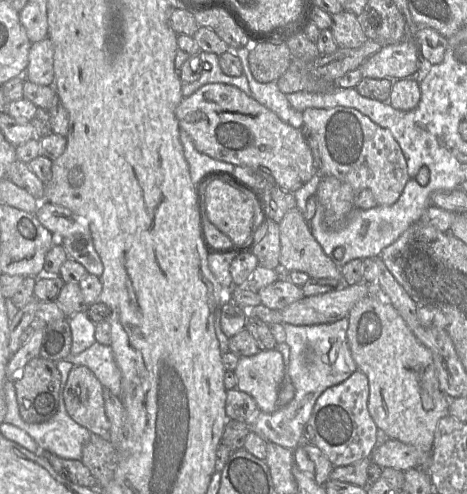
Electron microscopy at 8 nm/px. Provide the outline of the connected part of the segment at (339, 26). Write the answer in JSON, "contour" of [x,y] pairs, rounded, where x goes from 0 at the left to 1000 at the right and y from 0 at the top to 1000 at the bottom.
{"contour":[[[734,20],[709,32],[707,59],[724,97],[767,97],[788,81],[758,26]]]}

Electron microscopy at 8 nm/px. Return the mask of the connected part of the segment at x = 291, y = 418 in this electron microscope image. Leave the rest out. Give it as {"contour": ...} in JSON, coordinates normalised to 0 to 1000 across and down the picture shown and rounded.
{"contour":[[[739,642],[713,654],[677,658],[604,656],[612,672],[612,694],[621,702],[619,741],[612,763],[632,783],[627,808],[582,836],[552,832],[535,850],[533,870],[570,895],[632,911],[649,893],[653,860],[664,848],[681,804],[704,783],[717,781],[767,749],[754,723],[743,668],[747,646]]]}

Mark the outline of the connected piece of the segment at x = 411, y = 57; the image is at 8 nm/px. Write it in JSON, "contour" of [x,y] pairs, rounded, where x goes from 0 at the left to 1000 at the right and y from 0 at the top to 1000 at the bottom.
{"contour":[[[884,77],[820,93],[767,138],[777,158],[887,158],[899,140],[899,101]]]}

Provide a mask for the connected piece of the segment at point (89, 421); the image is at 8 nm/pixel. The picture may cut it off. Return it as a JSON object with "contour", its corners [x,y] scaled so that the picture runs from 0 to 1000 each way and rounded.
{"contour":[[[161,741],[148,755],[133,802],[143,836],[163,856],[208,883],[229,885],[236,856],[225,834],[221,787],[193,747],[182,741]]]}

